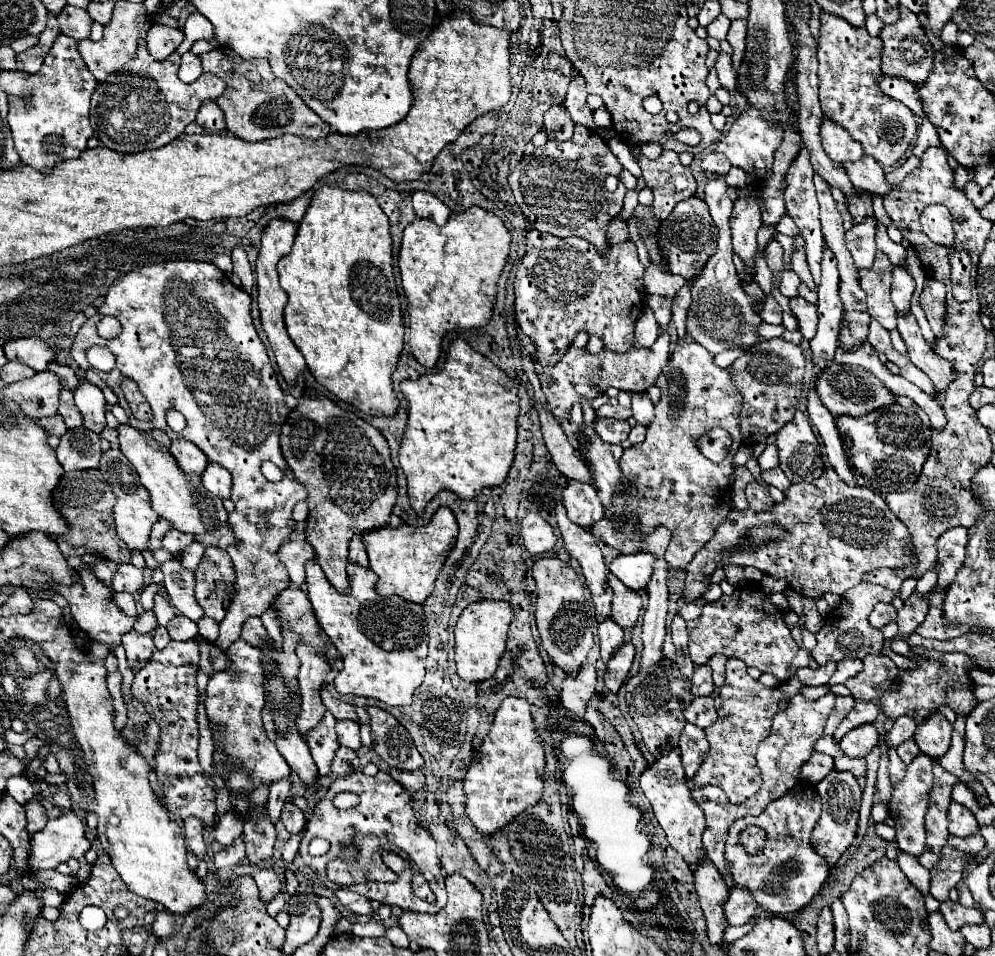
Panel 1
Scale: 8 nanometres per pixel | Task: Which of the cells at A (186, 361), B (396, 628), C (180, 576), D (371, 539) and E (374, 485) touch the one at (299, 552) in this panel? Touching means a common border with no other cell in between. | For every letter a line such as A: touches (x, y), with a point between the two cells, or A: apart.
A: touches (281, 563)
B: touches (304, 569)
C: apart
D: apart
E: touches (311, 546)

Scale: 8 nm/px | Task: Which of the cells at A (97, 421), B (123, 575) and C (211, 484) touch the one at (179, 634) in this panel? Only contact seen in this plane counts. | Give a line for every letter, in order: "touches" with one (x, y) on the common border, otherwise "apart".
A: apart
B: apart
C: apart

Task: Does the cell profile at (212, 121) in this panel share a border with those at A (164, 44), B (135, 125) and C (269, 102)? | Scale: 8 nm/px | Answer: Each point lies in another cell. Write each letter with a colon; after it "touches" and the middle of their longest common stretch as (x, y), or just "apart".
A: apart
B: touches (199, 107)
C: touches (223, 113)

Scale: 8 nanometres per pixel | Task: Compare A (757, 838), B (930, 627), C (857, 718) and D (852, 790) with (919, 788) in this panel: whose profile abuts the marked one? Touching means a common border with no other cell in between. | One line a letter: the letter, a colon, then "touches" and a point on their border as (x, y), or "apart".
A: apart
B: apart
C: apart
D: apart

